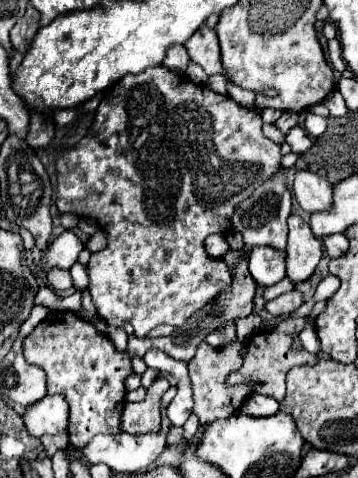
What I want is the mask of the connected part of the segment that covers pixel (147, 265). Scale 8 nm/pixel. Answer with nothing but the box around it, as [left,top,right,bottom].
[55,65,283,337]

